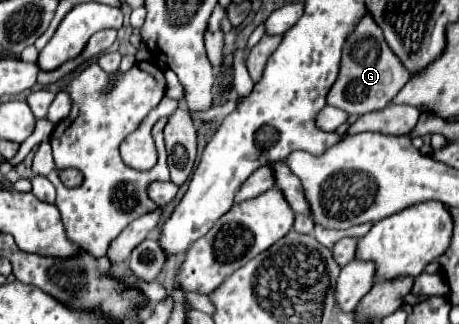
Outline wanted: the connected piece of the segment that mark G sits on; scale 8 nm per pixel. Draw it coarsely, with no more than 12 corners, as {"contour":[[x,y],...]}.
{"contour":[[366,16],[342,50],[328,104],[386,108],[410,80]]}

